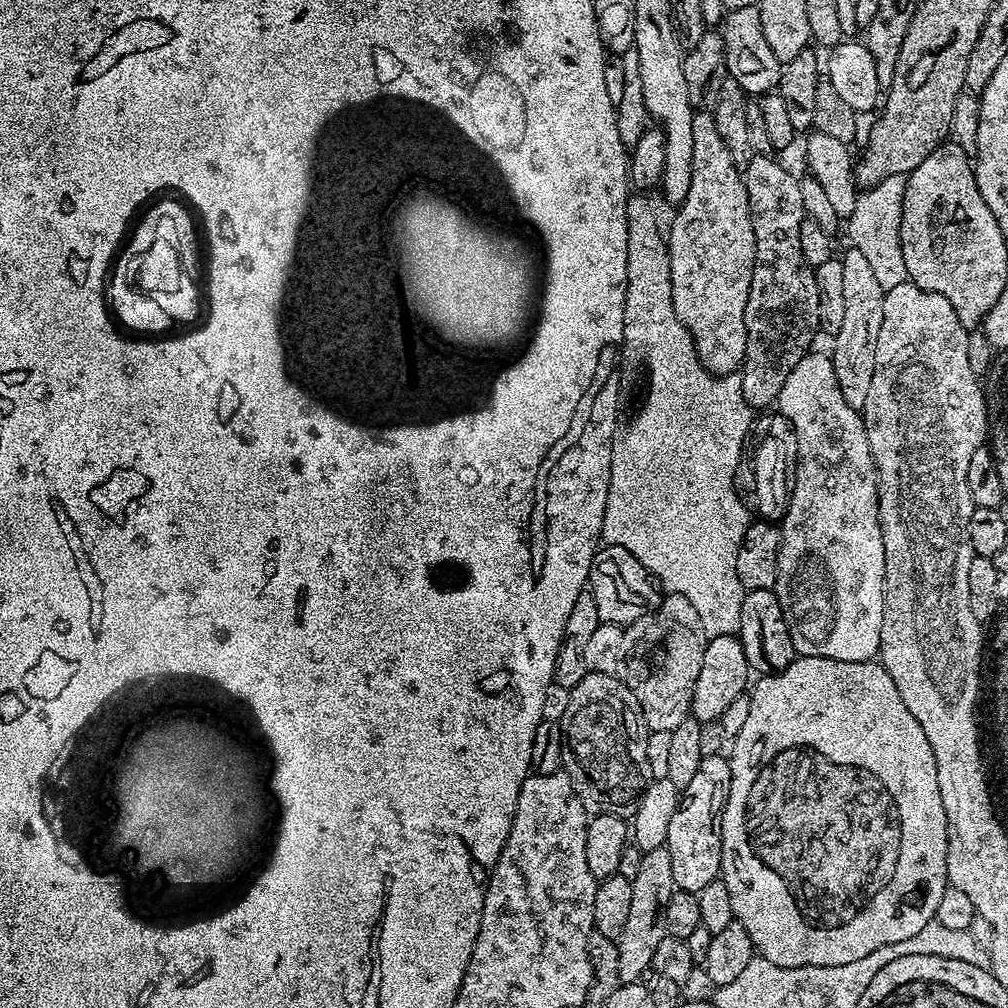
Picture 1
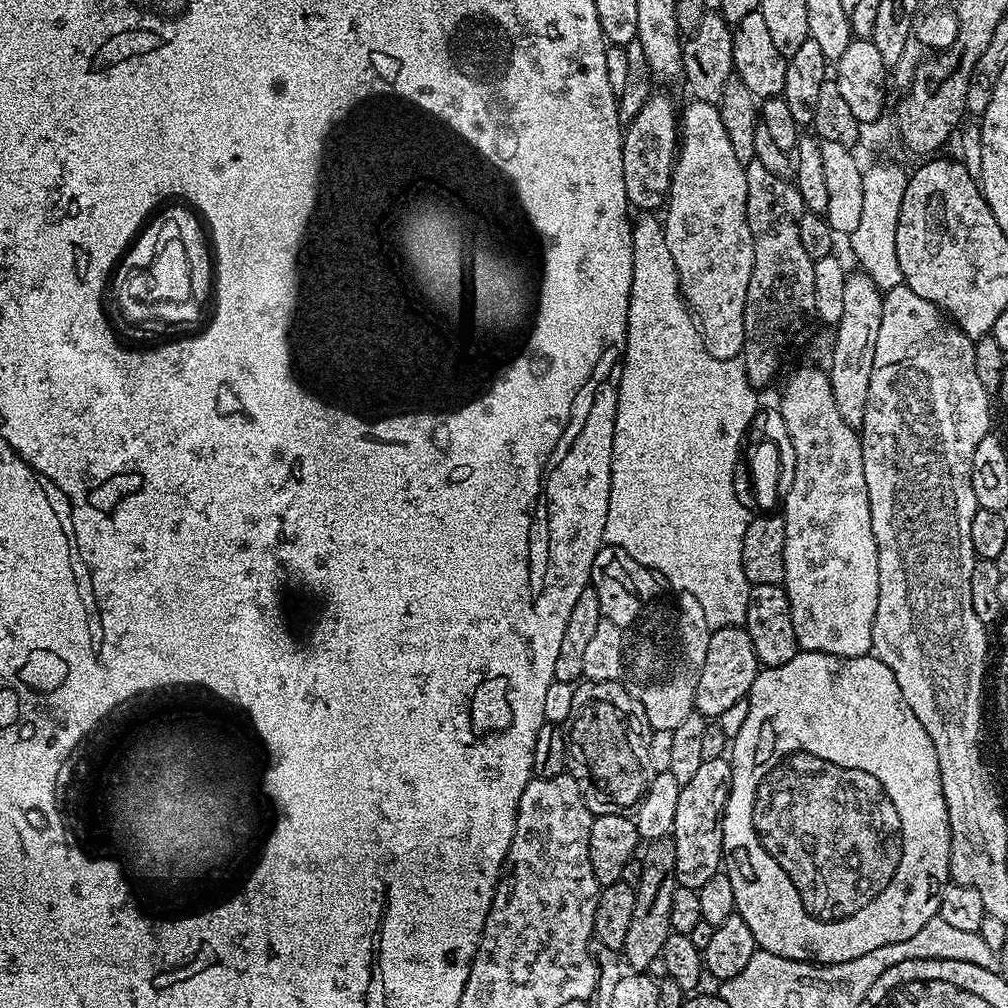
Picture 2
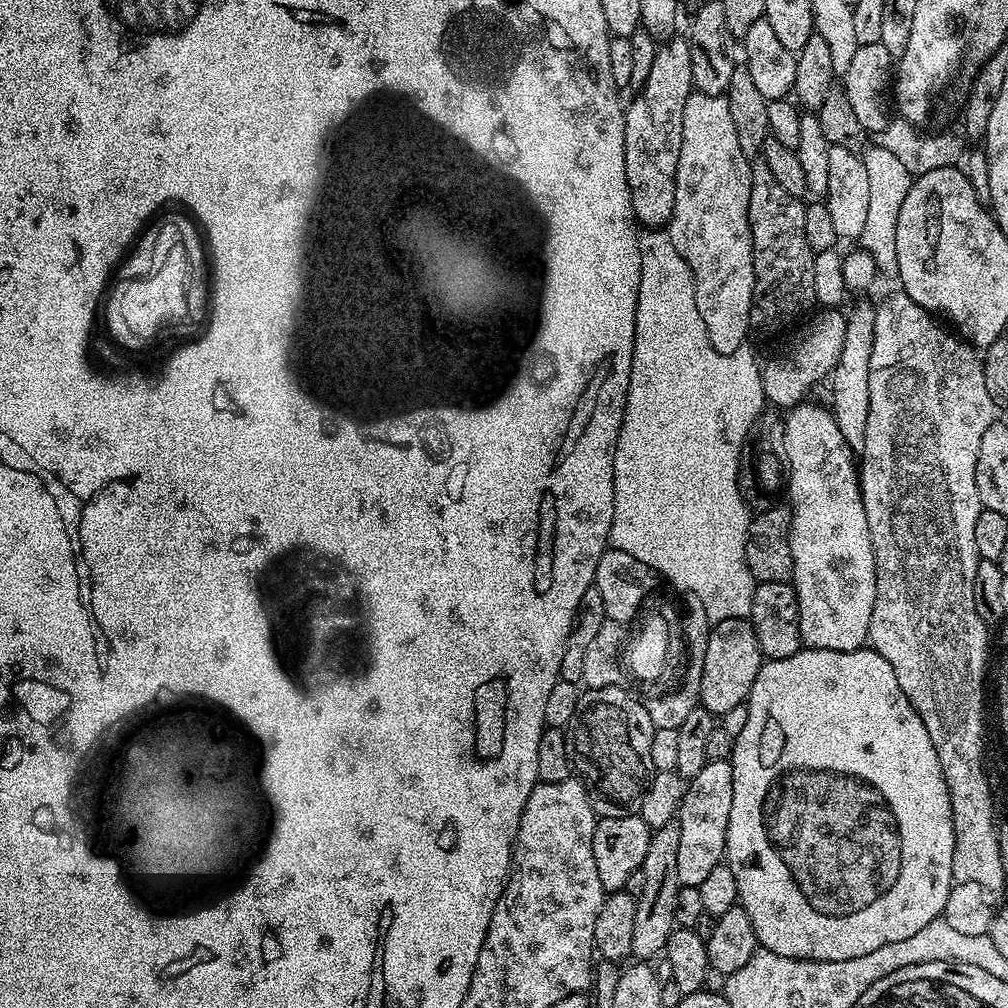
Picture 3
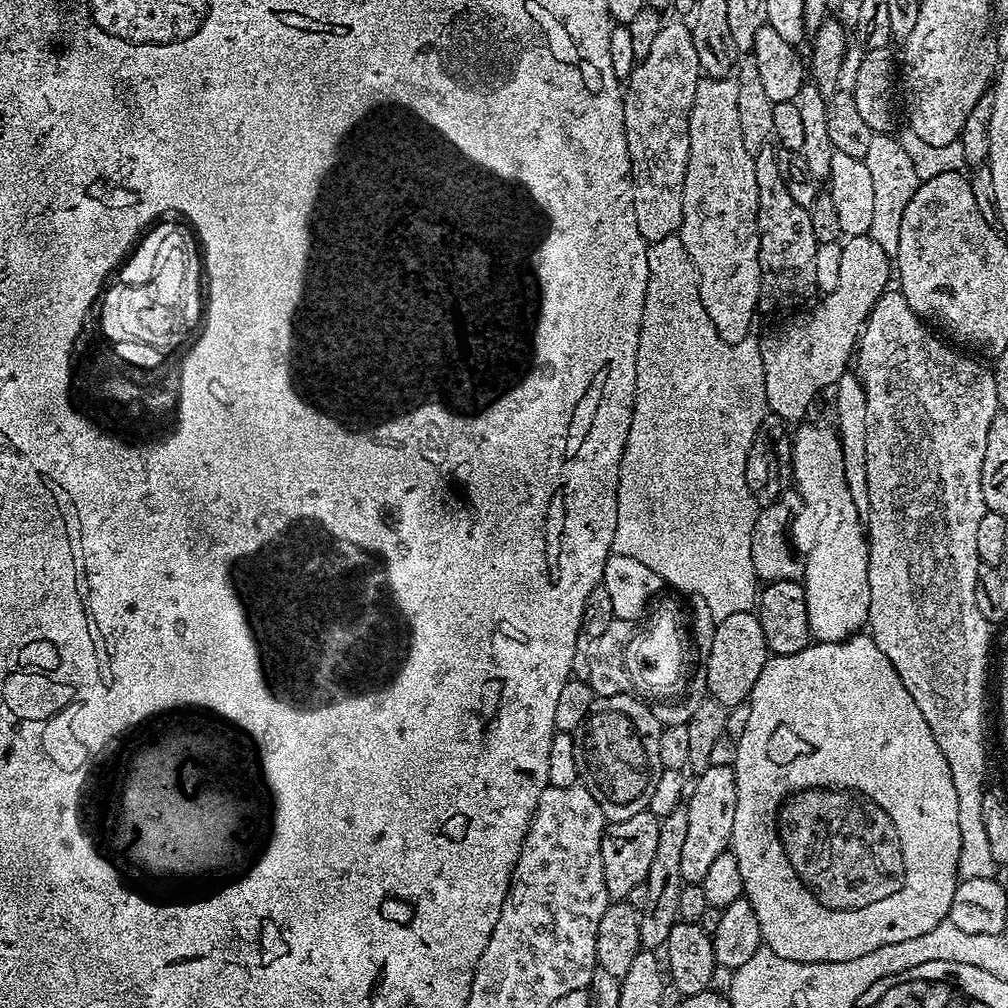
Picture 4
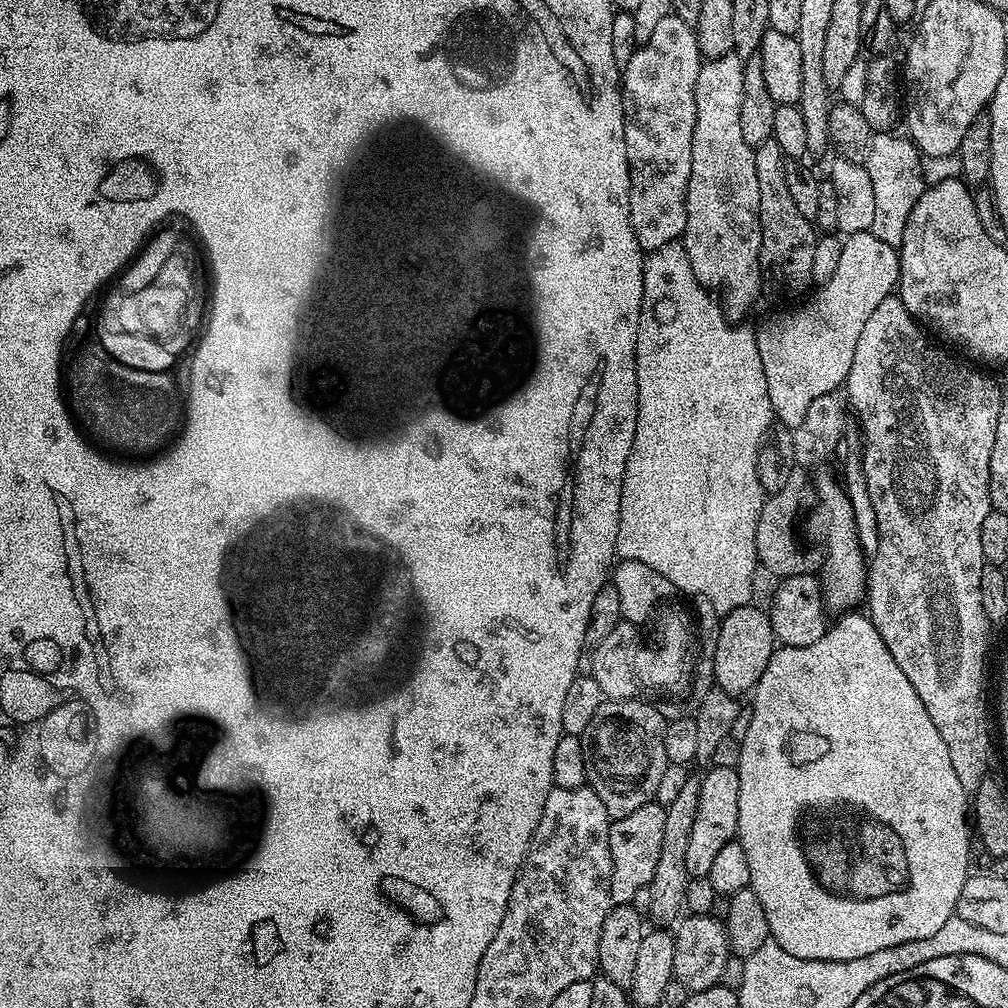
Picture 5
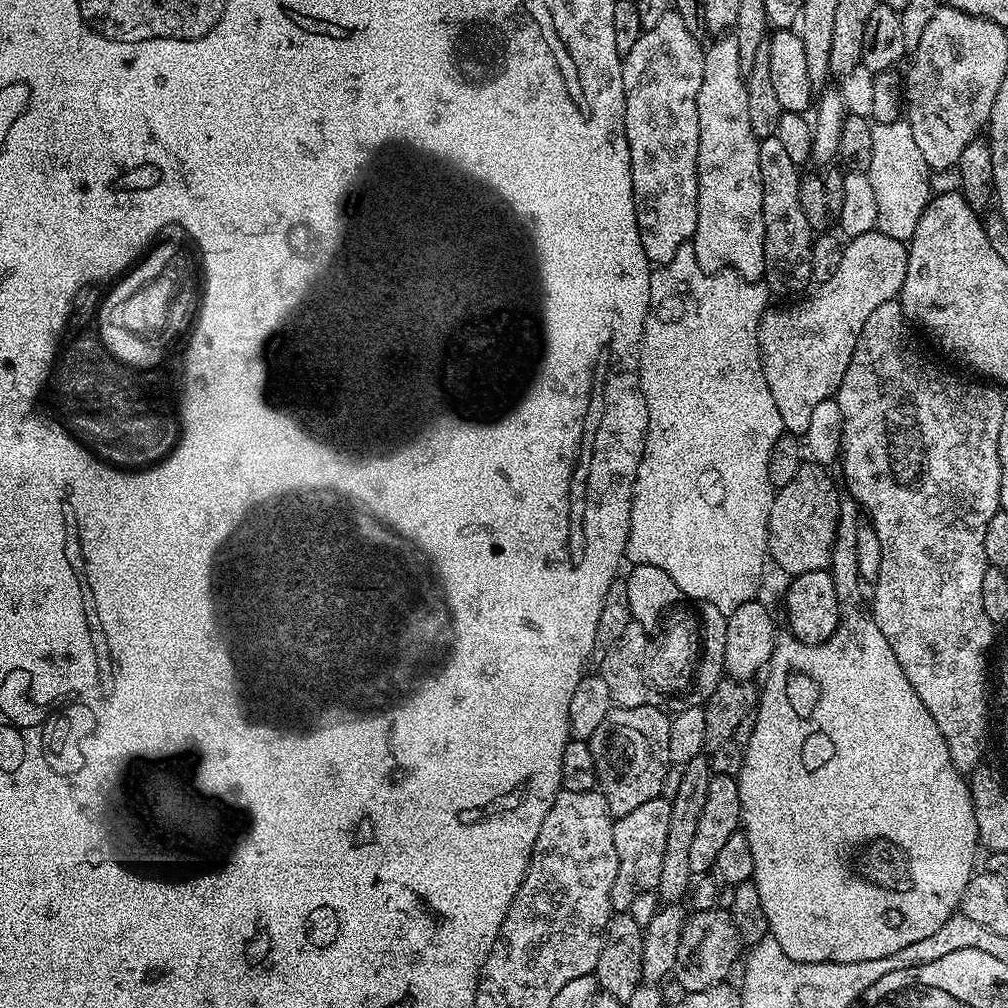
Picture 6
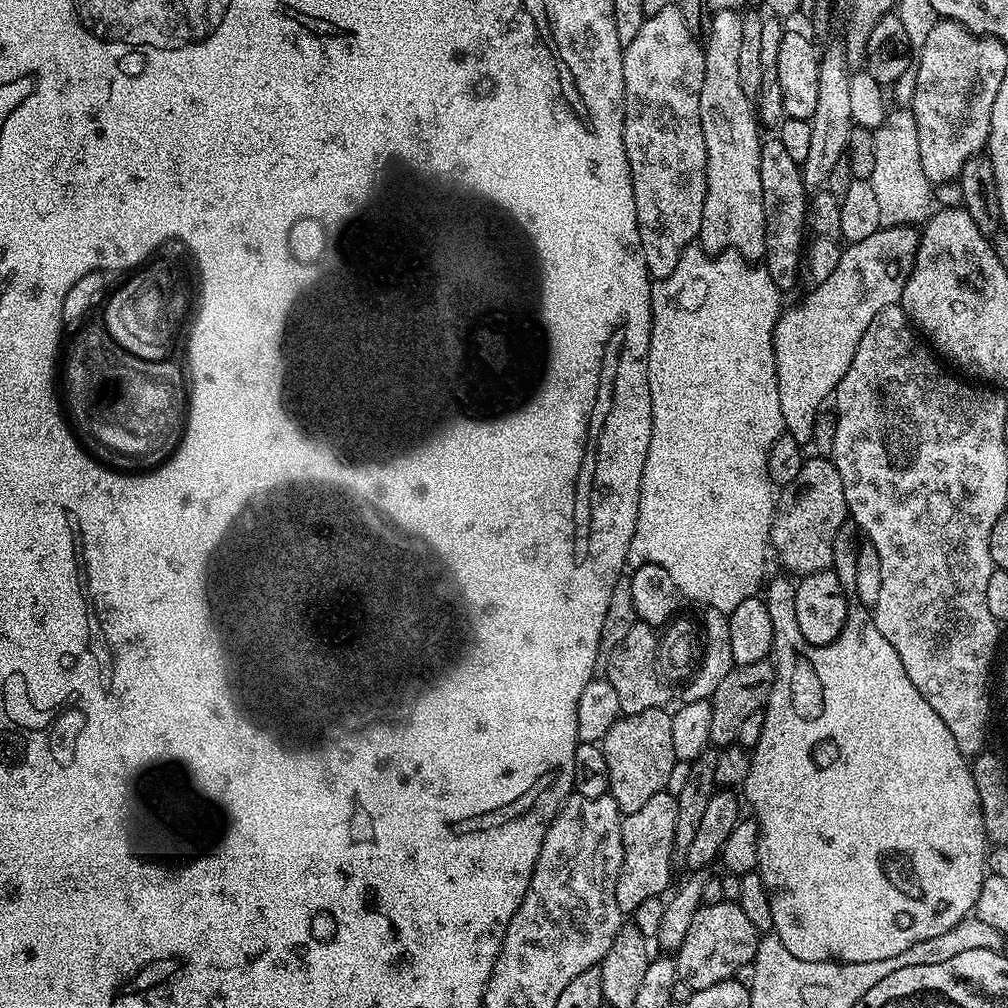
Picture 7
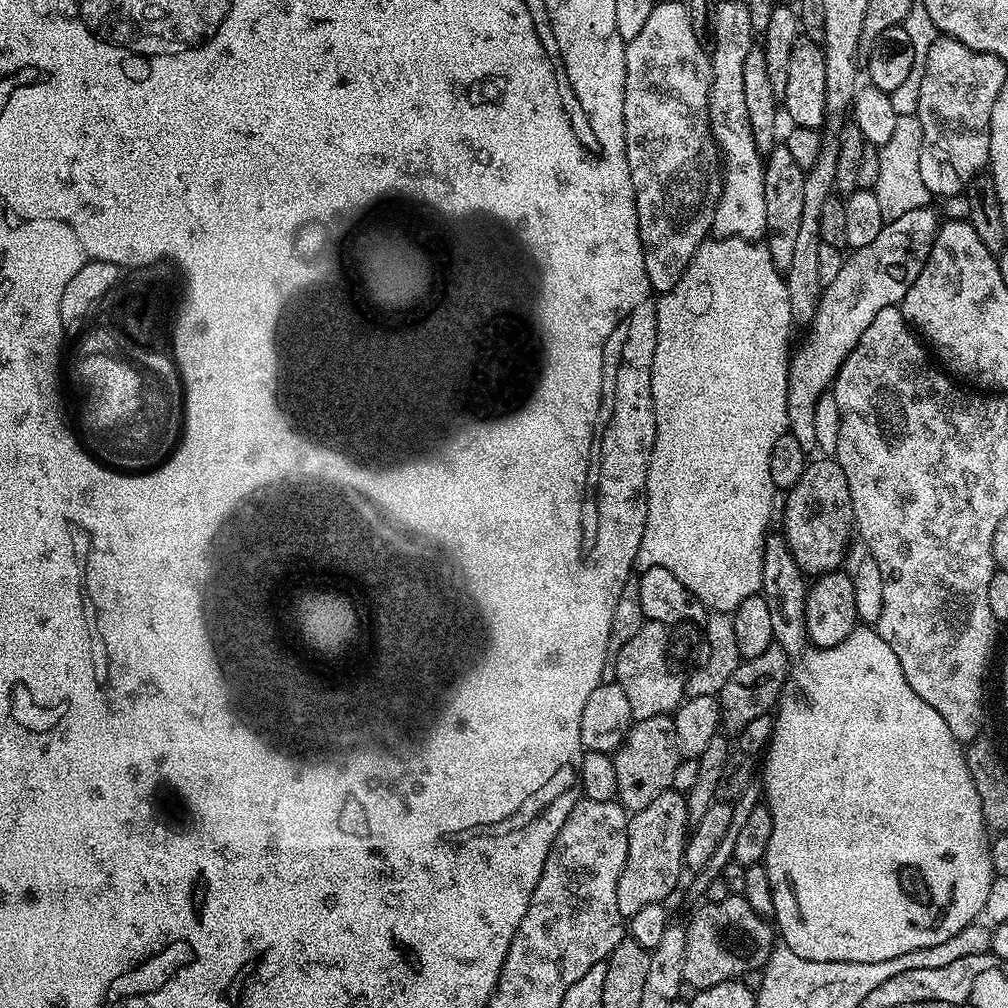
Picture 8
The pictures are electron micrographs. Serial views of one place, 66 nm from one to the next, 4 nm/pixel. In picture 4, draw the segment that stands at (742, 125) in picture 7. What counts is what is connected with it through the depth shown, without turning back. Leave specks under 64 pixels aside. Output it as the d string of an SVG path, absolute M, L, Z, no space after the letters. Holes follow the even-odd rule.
M701 78L698 82L698 90L694 90L694 106L688 115L688 133L690 134L690 154L686 162L686 178L682 182L682 222L678 233L686 254L696 267L696 276L700 279L700 297L702 306L714 326L714 330L728 344L740 346L745 343L748 331L752 328L752 319L756 316L756 303L761 303L760 294L760 267L758 266L758 222L756 211L758 210L758 178L754 178L754 166L756 157L742 143L742 125L738 122L738 86L732 78Z

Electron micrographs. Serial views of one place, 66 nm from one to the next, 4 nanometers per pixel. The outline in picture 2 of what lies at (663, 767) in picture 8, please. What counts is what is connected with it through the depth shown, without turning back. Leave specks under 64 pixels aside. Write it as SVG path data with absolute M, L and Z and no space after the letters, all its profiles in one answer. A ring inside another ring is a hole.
M584 680L574 687L574 703L570 705L570 714L564 719L562 731L566 746L567 775L573 776L578 782L578 790L593 817L606 814L622 816L631 813L644 797L652 772L648 749L650 729L640 703L628 693L623 683L615 680L610 682Z

